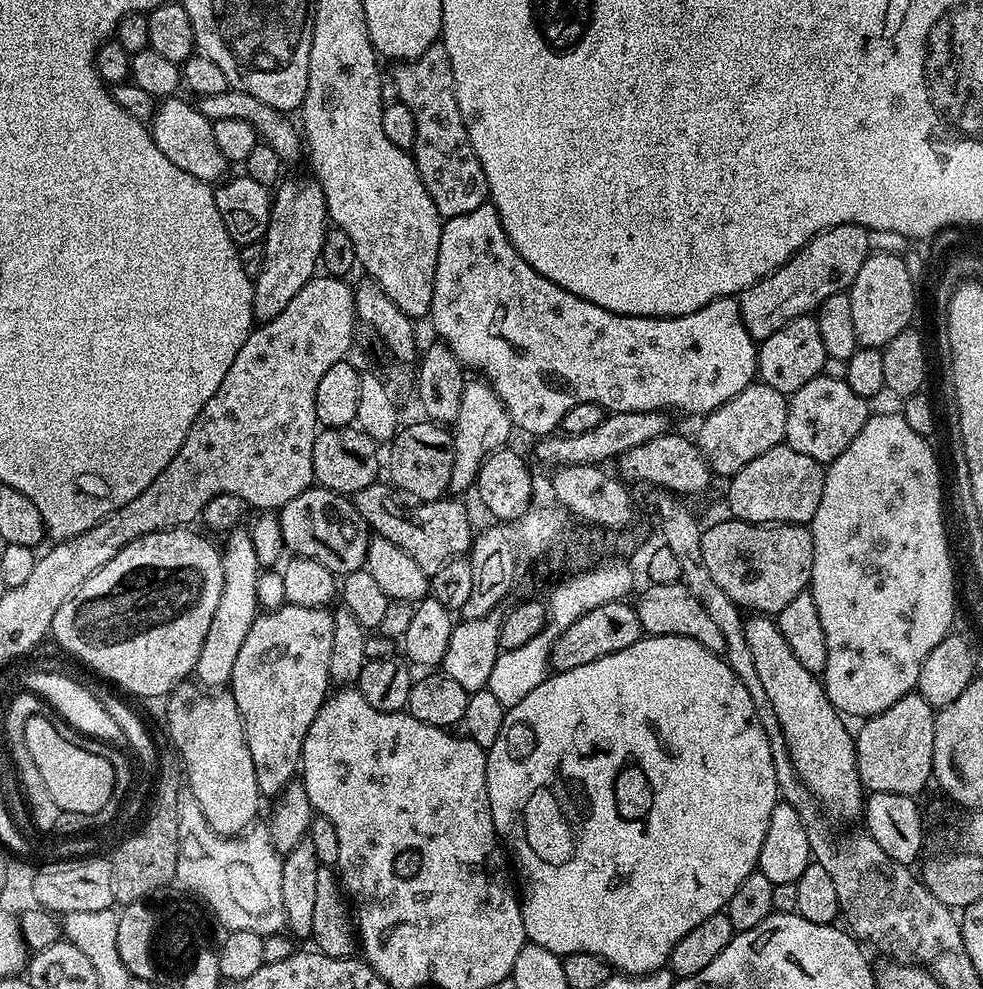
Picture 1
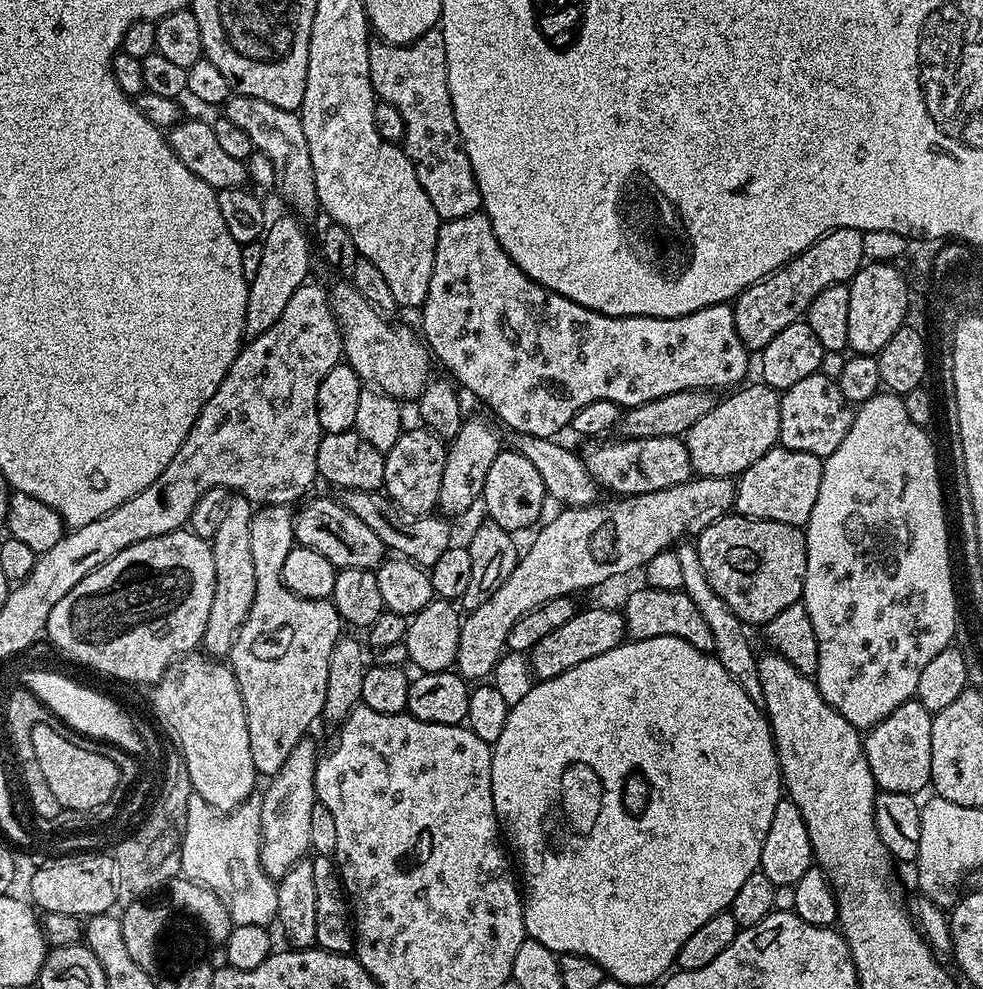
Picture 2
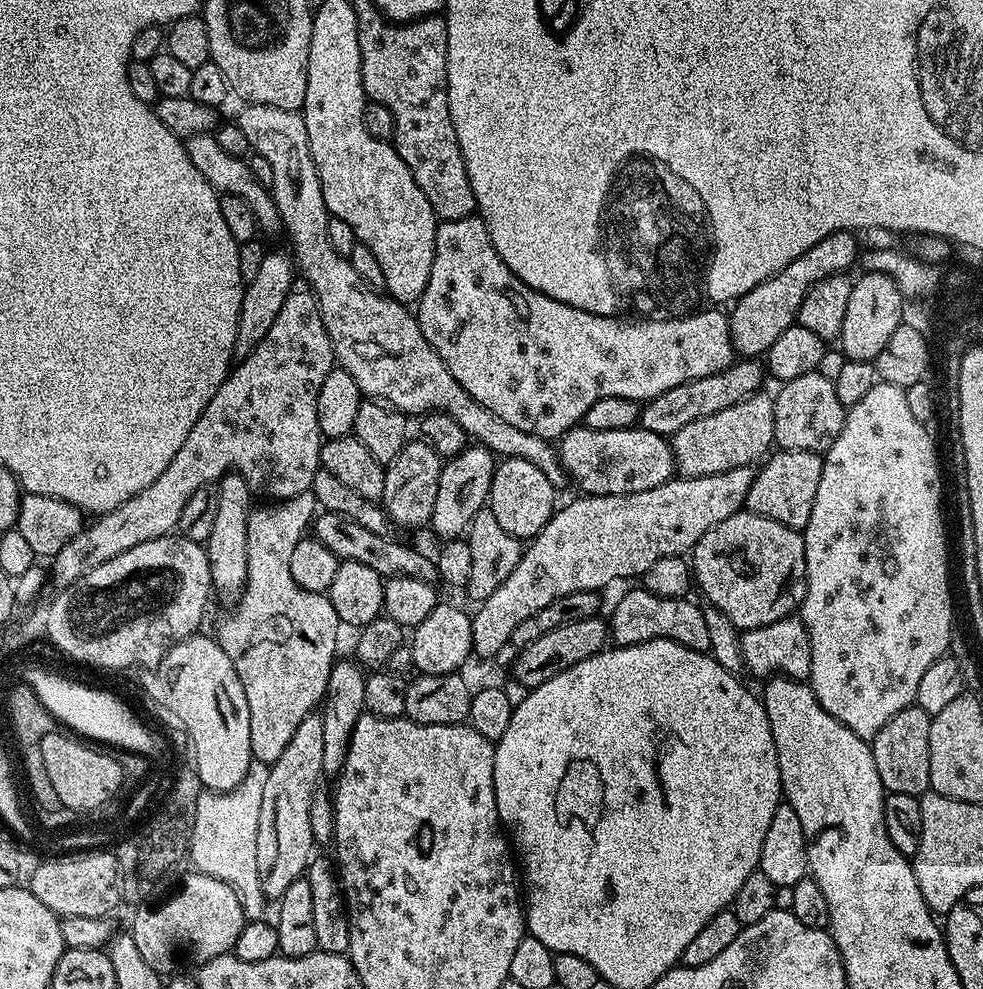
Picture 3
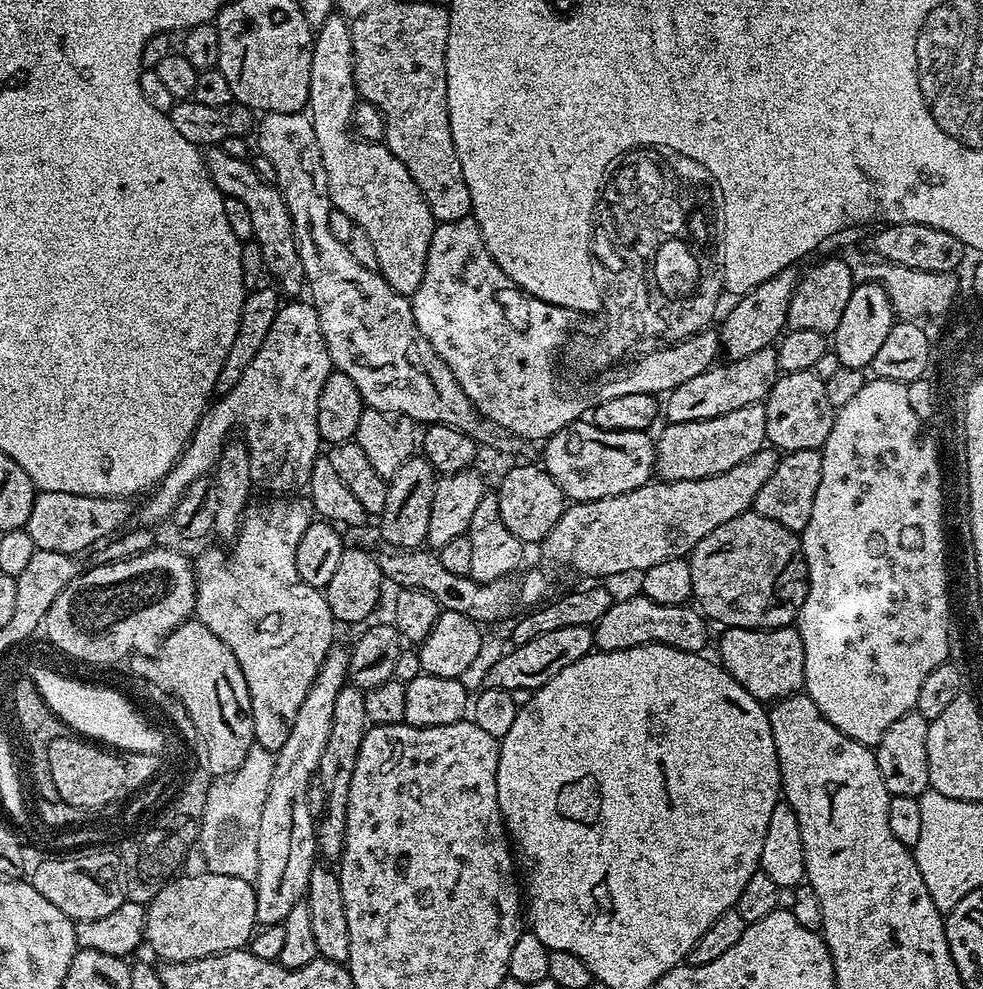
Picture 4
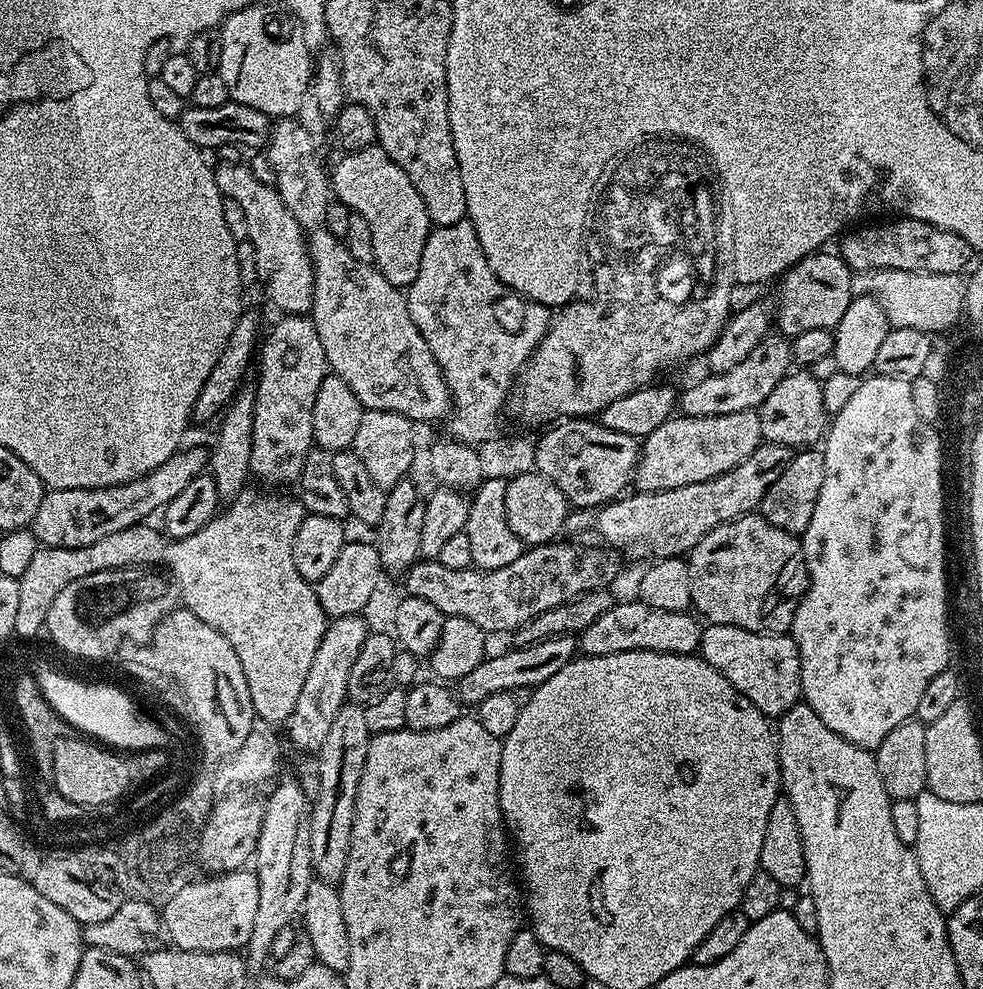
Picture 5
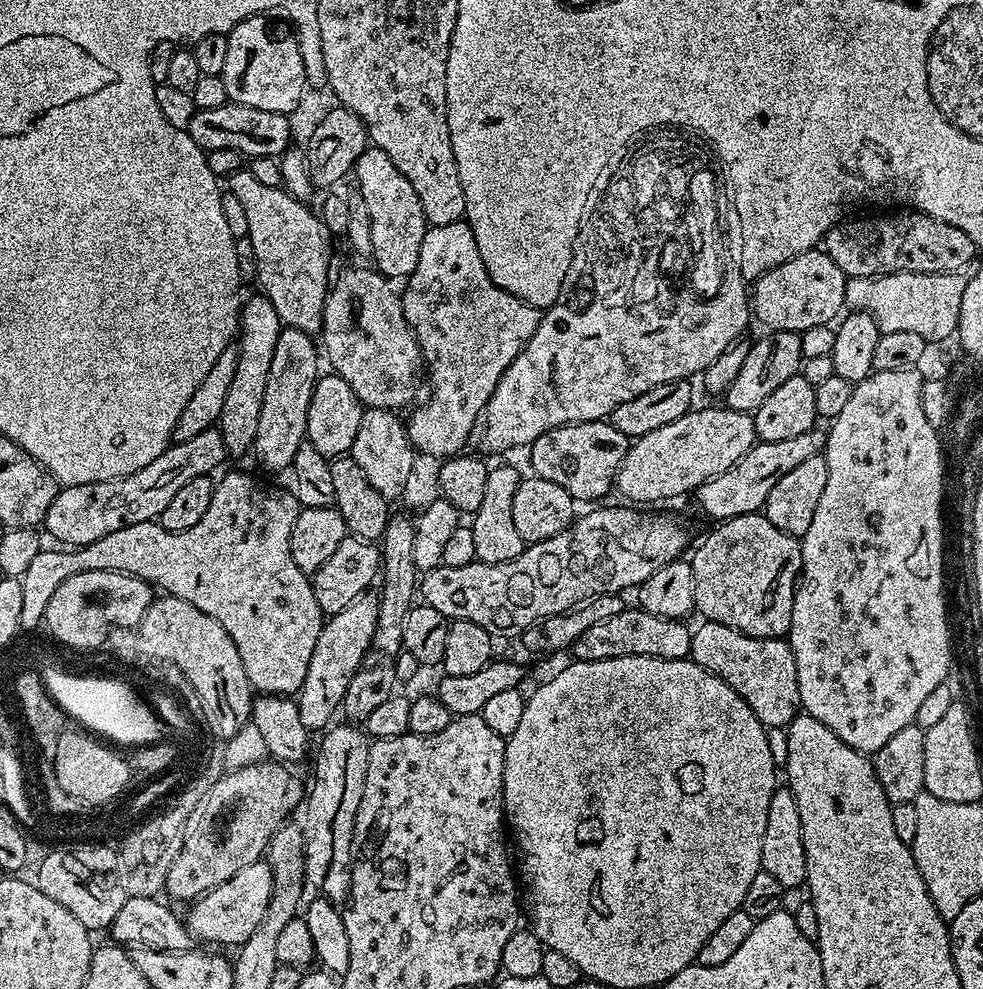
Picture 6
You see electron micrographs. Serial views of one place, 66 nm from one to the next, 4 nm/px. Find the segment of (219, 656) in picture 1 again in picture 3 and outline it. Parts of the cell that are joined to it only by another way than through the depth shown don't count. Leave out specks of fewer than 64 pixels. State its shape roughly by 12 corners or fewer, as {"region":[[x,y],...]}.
{"region":[[234,471],[220,477],[206,541],[217,597],[248,582],[254,493]]}

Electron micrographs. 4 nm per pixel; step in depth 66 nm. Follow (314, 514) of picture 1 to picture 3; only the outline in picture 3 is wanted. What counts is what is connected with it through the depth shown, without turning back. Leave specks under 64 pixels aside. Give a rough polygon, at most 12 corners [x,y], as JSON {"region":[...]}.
{"region":[[321,511],[315,539],[339,560],[362,562],[382,577],[429,582],[424,552],[358,522]]}

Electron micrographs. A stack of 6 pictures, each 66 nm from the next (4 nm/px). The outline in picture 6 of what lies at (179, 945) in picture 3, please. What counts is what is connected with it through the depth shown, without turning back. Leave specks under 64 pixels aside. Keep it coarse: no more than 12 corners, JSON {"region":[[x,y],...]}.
{"region":[[261,858],[191,901],[197,941],[242,945],[262,922],[272,868]]}

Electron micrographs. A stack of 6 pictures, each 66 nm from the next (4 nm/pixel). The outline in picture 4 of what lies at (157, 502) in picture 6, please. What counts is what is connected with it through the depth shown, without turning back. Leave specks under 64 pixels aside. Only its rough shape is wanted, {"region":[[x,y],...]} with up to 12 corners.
{"region":[[37,491],[34,546],[76,556],[117,533],[127,499]]}

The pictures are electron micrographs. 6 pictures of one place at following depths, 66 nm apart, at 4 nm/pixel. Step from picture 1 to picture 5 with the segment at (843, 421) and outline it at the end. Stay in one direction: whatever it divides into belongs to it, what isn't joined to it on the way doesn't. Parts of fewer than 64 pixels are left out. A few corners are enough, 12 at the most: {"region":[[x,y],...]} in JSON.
{"region":[[789,371],[758,411],[763,439],[793,450],[830,427],[822,386]]}

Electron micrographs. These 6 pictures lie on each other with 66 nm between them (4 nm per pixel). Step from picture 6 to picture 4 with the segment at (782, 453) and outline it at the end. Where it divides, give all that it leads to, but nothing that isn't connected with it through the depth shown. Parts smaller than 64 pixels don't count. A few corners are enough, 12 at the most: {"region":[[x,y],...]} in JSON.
{"region":[[781,453],[569,503],[544,556],[588,578],[687,557]]}

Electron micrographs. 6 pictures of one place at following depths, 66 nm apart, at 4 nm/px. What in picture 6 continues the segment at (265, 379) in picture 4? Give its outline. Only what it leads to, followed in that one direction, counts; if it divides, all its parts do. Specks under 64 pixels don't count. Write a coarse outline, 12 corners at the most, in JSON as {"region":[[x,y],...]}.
{"region":[[309,333],[278,334],[254,456],[291,469],[318,379]]}

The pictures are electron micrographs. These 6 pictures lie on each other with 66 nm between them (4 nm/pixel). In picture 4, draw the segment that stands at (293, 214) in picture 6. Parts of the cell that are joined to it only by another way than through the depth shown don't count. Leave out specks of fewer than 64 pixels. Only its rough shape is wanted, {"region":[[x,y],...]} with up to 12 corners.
{"region":[[219,146],[203,157],[216,189],[246,202],[264,272],[299,297],[302,269],[280,189]]}

